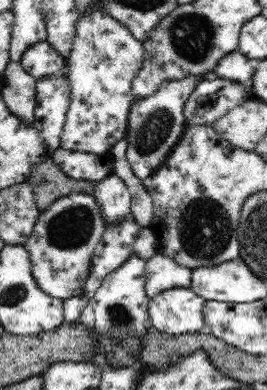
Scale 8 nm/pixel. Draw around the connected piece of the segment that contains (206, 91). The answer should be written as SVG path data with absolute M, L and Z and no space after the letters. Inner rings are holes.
M208 78L199 82L185 102L185 126L212 126L227 111L242 105L249 92L236 82L222 78Z

